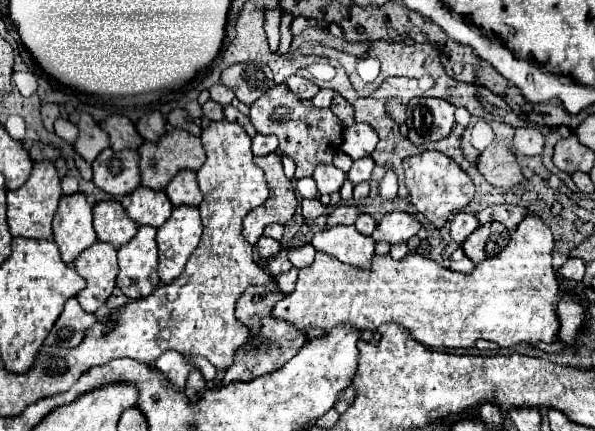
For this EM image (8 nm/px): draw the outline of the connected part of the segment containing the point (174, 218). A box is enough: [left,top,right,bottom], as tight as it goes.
[157,206,201,284]

